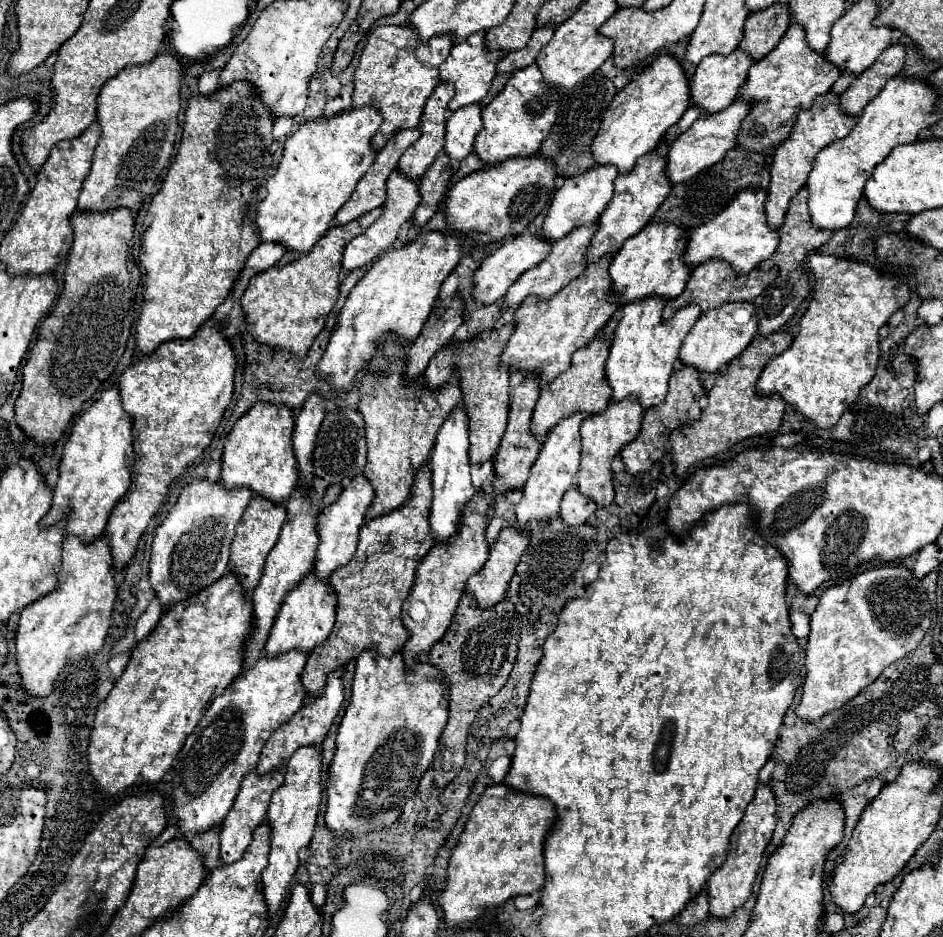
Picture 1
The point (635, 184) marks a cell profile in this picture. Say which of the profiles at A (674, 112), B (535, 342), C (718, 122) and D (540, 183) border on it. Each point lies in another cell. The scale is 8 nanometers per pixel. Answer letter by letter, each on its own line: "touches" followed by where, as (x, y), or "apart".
A: touches (636, 162)
B: touches (600, 257)
C: touches (666, 170)
D: apart

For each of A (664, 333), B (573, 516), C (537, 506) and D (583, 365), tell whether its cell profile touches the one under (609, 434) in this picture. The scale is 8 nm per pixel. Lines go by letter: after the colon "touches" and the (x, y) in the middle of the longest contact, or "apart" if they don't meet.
A: touches (630, 398)
B: touches (586, 495)
C: touches (581, 449)
D: touches (599, 412)

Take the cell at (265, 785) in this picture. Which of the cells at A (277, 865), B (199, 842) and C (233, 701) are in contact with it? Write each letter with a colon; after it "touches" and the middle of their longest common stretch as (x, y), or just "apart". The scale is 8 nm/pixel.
A: touches (273, 792)
B: touches (219, 841)
C: touches (236, 795)

